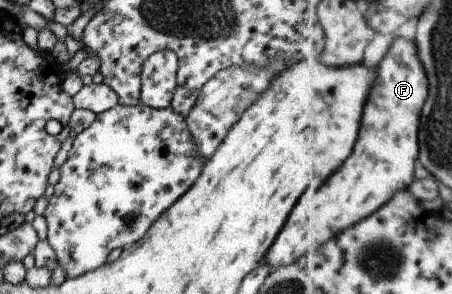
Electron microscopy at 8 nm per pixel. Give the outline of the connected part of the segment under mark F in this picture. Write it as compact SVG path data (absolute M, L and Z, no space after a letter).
M408 38L394 40L378 66L378 86L374 86L374 94L370 94L370 106L366 106L366 118L362 120L362 138L358 140L354 154L346 160L346 166L318 190L318 194L308 190L298 198L286 224L266 252L266 266L275 271L298 262L308 251L316 254L326 242L386 206L394 194L410 188L415 180L414 170L420 152L420 114L428 96L430 82L418 56L416 42Z

